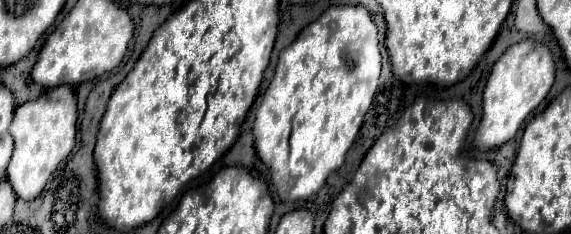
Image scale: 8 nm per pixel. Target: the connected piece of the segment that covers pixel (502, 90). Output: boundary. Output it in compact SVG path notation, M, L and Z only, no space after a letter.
M534 39L520 41L508 47L494 63L490 79L484 87L482 119L474 135L474 149L490 151L510 141L524 125L526 117L544 101L554 83L554 61L550 49Z

